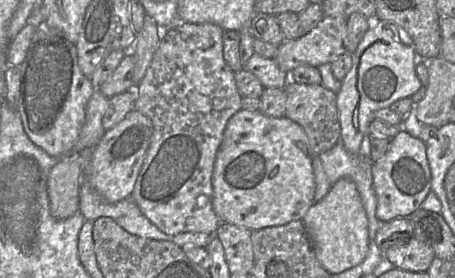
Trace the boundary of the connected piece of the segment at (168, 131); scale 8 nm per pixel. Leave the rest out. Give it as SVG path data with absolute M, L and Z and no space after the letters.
M180 20L166 28L146 74L137 86L135 109L151 120L153 132L131 197L142 214L167 235L203 232L214 236L220 225L212 204L212 175L227 123L241 109L242 102L235 72L224 59L223 34L223 28L213 23Z

